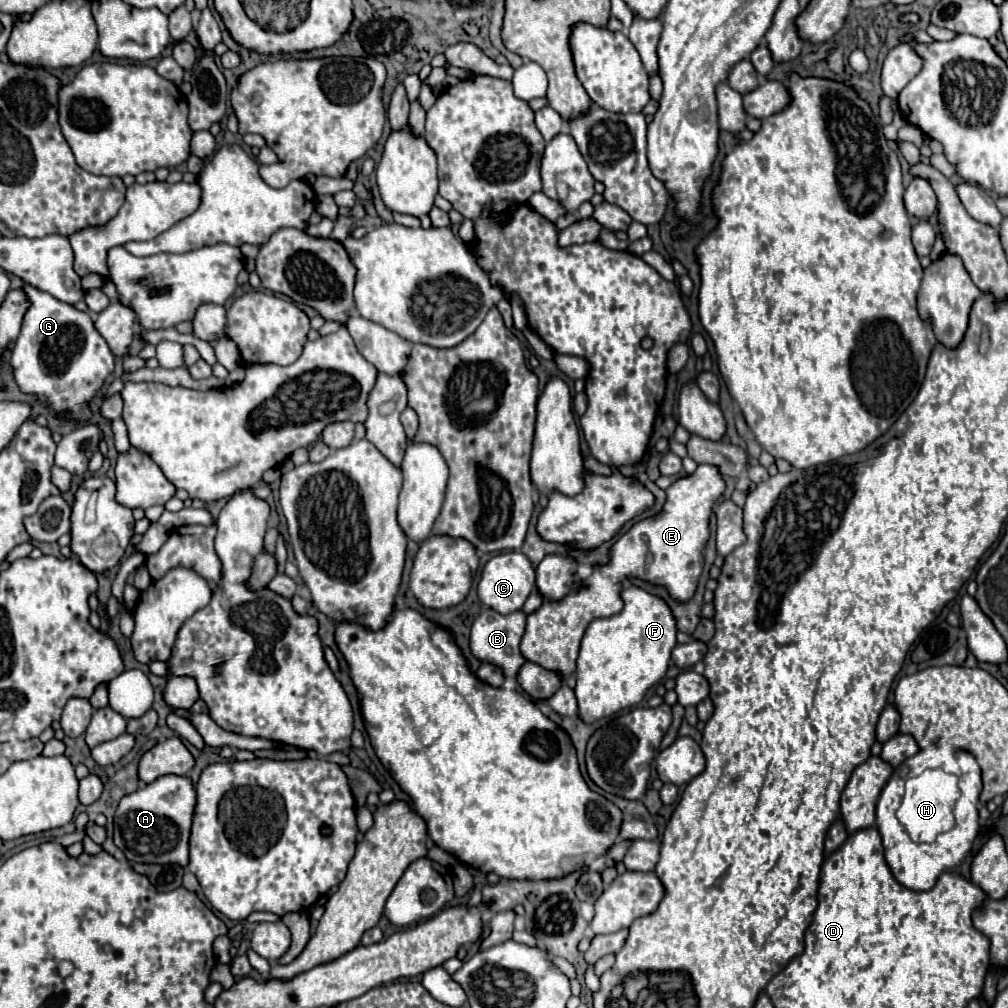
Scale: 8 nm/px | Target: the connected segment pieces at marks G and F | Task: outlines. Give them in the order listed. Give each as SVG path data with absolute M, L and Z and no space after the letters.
M29 284L23 286L23 292L25 292L25 296L29 300L29 308L27 308L27 312L23 316L21 334L17 338L17 344L15 344L13 352L11 352L11 366L13 366L15 382L19 384L21 392L37 396L51 410L55 410L57 418L65 418L65 420L71 420L77 426L81 426L83 422L87 422L93 416L89 402L103 388L107 376L113 374L115 356L109 350L105 338L95 330L89 314L77 310L71 304L59 302L51 294L41 292L37 288L29 286Z
M637 586L625 588L621 592L621 596L625 602L623 610L619 614L613 614L611 618L597 618L595 626L587 628L583 642L581 642L581 650L579 650L579 658L577 658L575 696L579 702L579 718L585 724L593 724L599 718L611 716L619 710L639 704L643 700L645 692L665 676L669 660L671 660L671 650L677 644L675 618L671 618L671 610L661 598L641 590Z

